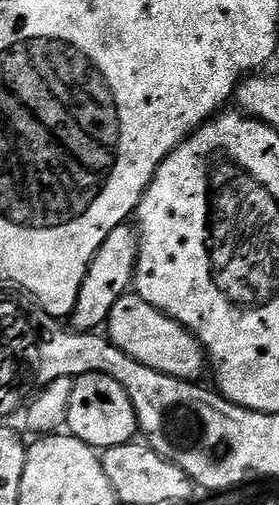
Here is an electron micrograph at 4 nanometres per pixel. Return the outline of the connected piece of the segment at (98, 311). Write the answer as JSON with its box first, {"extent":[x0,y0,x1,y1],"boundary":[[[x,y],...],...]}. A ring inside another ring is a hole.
{"extent":[70,223,140,332],"boundary":[[[131,223],[119,224],[102,242],[88,268],[86,278],[82,282],[82,290],[78,290],[78,302],[70,317],[70,324],[77,332],[96,332],[103,329],[108,322],[108,315],[118,302],[118,298],[129,295],[136,278],[136,255],[140,249],[136,229]]]}

